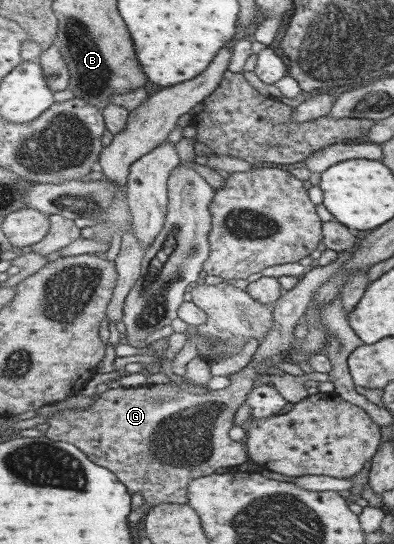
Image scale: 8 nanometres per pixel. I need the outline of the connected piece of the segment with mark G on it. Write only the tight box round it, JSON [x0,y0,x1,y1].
[46,231,370,508]

